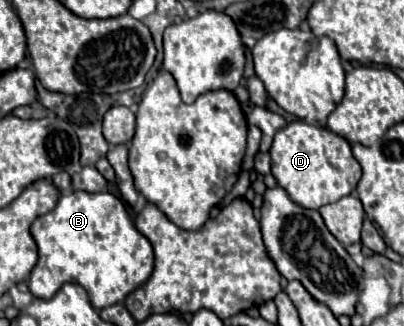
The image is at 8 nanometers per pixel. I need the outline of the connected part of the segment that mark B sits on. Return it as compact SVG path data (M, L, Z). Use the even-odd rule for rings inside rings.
M109 192L61 194L57 206L31 224L31 236L39 250L39 260L29 276L29 292L35 298L47 300L59 290L59 286L67 282L77 282L87 290L91 304L101 310L105 306L123 302L125 296L131 294L131 290L139 288L151 276L153 270L153 248L149 240L135 228L125 210L125 204Z

